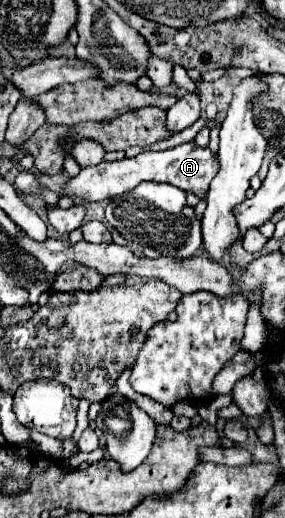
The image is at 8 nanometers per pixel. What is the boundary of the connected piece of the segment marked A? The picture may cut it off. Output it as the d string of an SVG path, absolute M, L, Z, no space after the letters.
M184 142L170 150L162 150L162 152L148 150L148 152L140 152L136 158L126 158L120 162L100 162L96 166L82 168L80 174L66 184L66 190L88 202L94 202L94 200L110 200L118 194L130 192L144 180L154 180L154 182L170 182L180 190L192 192L200 200L204 200L210 180L216 176L218 170L220 170L218 154L212 154L210 148L196 146L196 142Z

